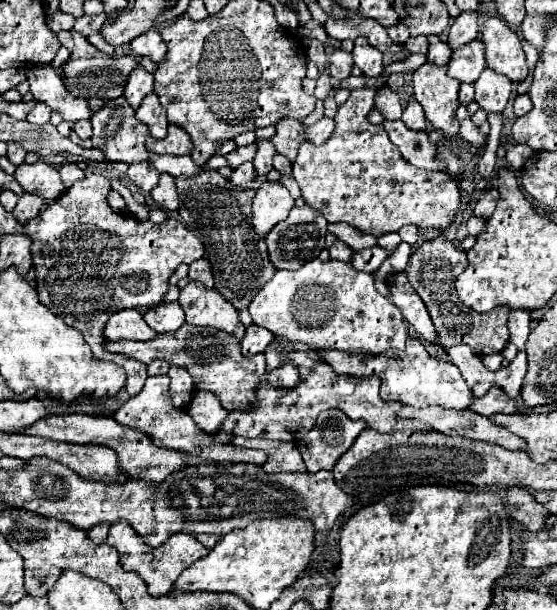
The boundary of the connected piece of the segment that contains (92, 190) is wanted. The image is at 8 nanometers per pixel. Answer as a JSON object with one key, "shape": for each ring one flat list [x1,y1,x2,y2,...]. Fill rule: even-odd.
{"shape":[[87,173,87,177,72,185,61,199,27,221,21,233,33,241,31,259,37,273,39,301,57,313,69,327,81,331,85,343,99,359,125,367,125,389,133,397,143,389,147,375,129,373,129,357,103,349,105,337,101,331,105,319,119,309,161,303,175,267,201,259,205,249,201,241,175,219,155,225,127,213,115,213,107,203,109,191,111,183,107,177]]}

